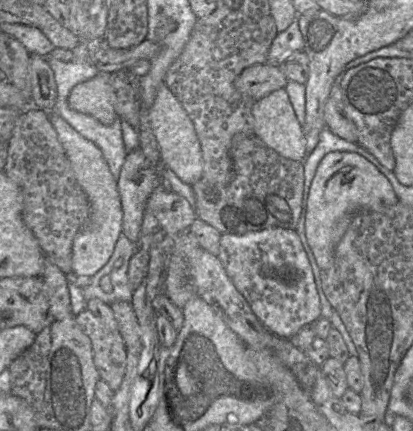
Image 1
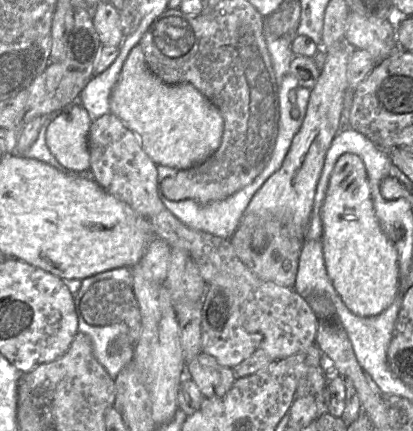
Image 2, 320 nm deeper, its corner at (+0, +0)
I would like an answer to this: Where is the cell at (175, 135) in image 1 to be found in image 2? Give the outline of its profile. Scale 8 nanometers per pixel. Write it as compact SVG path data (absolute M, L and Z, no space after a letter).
M139 43L124 61L109 103L110 112L138 137L142 149L156 165L178 170L191 168L206 160L221 144L224 123L217 107L192 84L167 84L153 75Z

